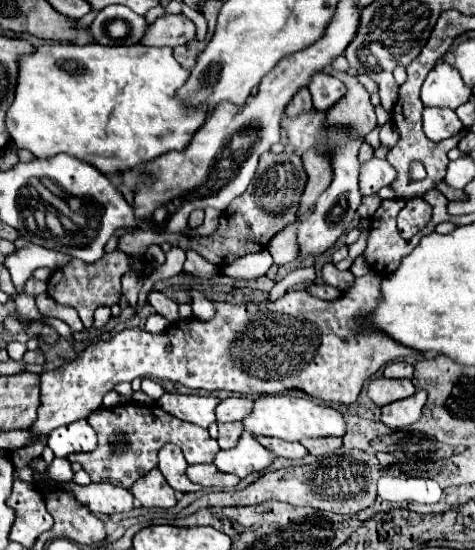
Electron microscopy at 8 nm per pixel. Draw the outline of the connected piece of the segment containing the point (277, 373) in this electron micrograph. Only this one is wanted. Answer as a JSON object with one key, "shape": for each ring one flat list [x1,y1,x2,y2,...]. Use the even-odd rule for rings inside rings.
{"shape":[[370,271,354,279,352,287,332,301,296,289,276,301,264,299,240,305,214,301,216,313,212,319,184,319,160,333,148,333,138,327,124,329,108,341,90,345,74,361,40,375,42,391,38,417,28,431,54,431,56,427,86,419,102,405,102,397,110,389,136,377,166,379,190,389,226,389,246,395,300,389,328,403,352,405,364,381,382,365,418,355,418,351,408,351,408,347,400,347,384,339,384,335,360,335,356,331,352,315,364,311,364,307,376,307,376,299,380,299,380,281,382,277],[168,343,172,345,172,353,164,351]]}

